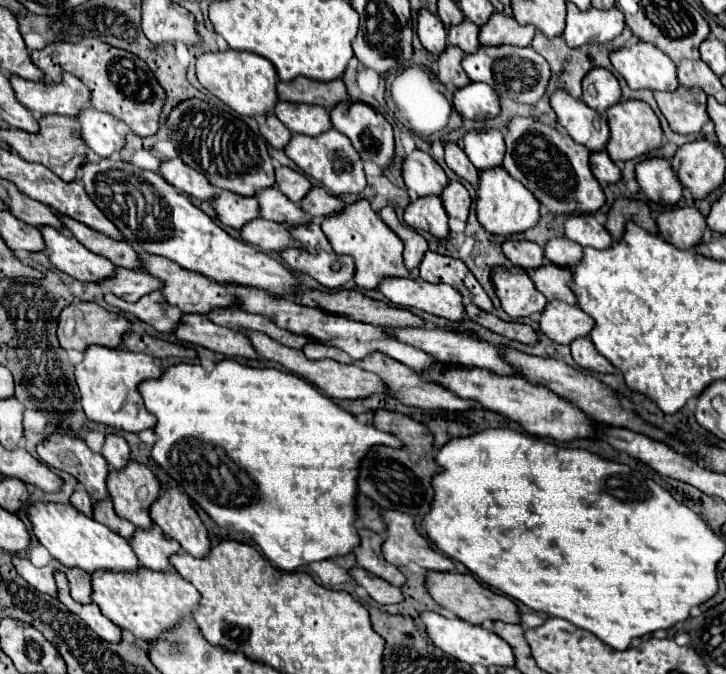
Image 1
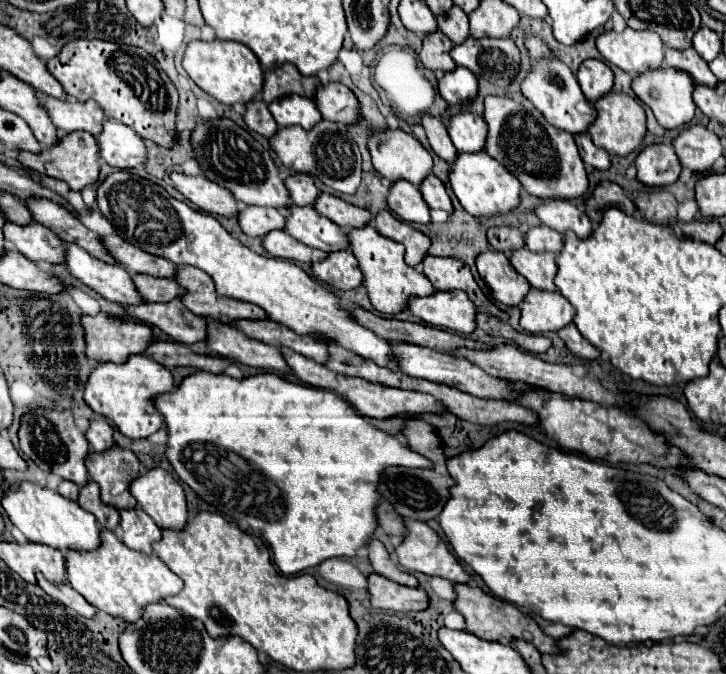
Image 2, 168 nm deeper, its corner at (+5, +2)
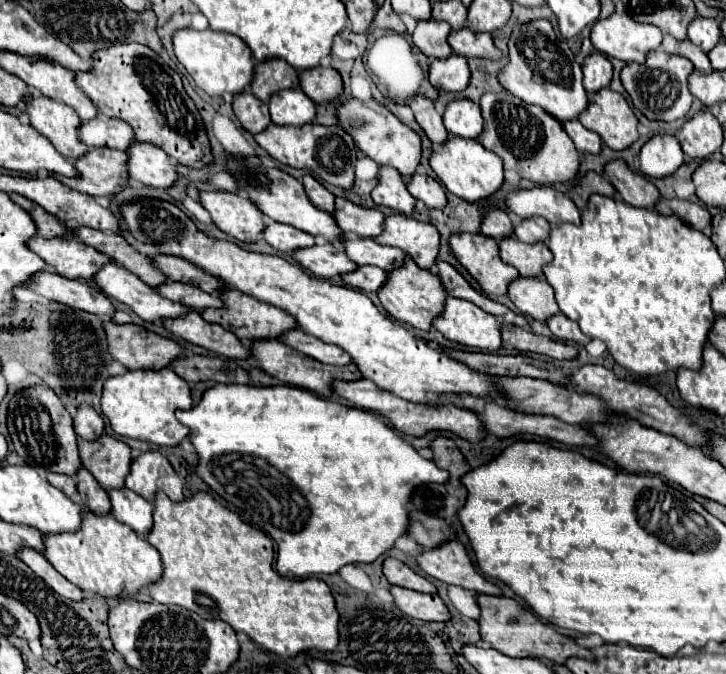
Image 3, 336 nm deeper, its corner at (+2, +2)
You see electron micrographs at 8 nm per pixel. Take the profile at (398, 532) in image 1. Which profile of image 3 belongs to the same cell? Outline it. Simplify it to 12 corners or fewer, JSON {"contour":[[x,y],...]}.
{"contour":[[465,545],[423,551],[429,577],[475,593],[501,595],[475,571]]}

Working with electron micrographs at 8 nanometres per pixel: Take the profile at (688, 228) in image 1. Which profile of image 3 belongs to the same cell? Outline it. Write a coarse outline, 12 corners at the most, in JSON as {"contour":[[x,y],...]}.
{"contour":[[623,159],[609,161],[605,173],[635,207],[653,207],[657,187],[631,171]]}

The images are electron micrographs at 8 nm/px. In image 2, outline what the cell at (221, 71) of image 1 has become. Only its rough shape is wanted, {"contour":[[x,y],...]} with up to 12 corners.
{"contour":[[192,41],[182,67],[224,105],[260,95],[264,71],[238,41]]}

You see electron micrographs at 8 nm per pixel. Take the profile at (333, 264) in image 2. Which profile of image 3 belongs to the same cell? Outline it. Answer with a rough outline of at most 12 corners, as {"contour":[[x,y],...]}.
{"contour":[[363,265],[343,275],[355,289],[379,291],[387,281],[387,271]]}

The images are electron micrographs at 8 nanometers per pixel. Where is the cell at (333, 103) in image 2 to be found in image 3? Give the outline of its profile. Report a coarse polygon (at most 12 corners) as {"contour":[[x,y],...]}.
{"contour":[[333,67],[299,73],[305,95],[315,103],[331,103],[343,89]]}

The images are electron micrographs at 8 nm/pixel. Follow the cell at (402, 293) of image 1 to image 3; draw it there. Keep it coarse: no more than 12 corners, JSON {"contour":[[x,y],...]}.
{"contour":[[447,297],[435,329],[467,347],[499,351],[501,319]]}

